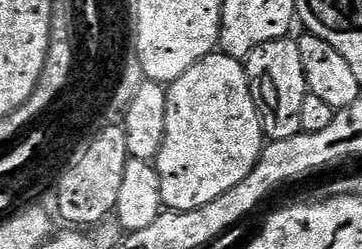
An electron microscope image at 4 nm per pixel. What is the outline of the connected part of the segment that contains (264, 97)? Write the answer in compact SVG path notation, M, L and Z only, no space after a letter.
M290 36L279 40L267 40L267 44L259 44L259 48L255 48L255 52L251 52L249 57L244 59L243 65L249 77L249 87L253 93L257 111L261 113L266 139L269 142L278 142L301 133L299 116L302 115L303 100L310 92L307 76L303 76L303 59L299 56L297 38Z

